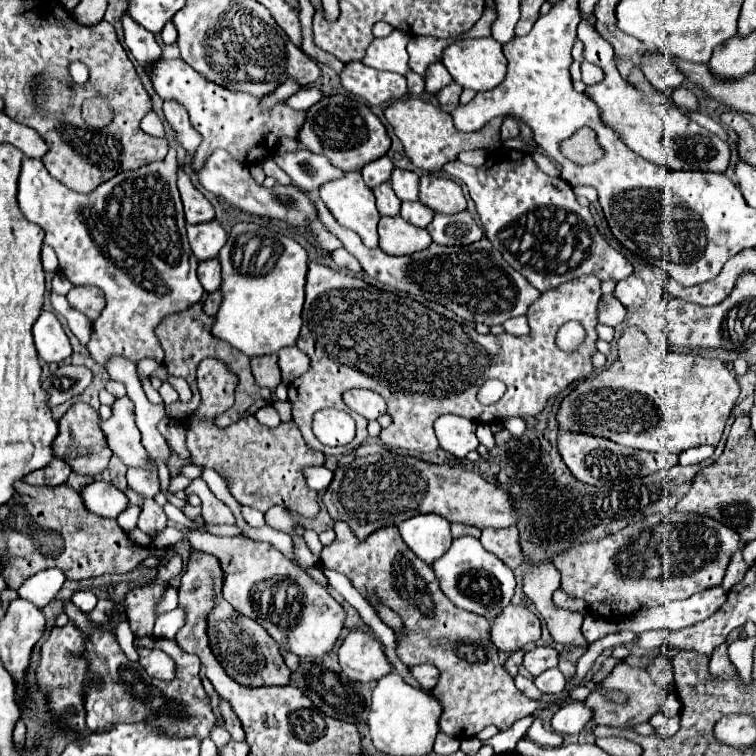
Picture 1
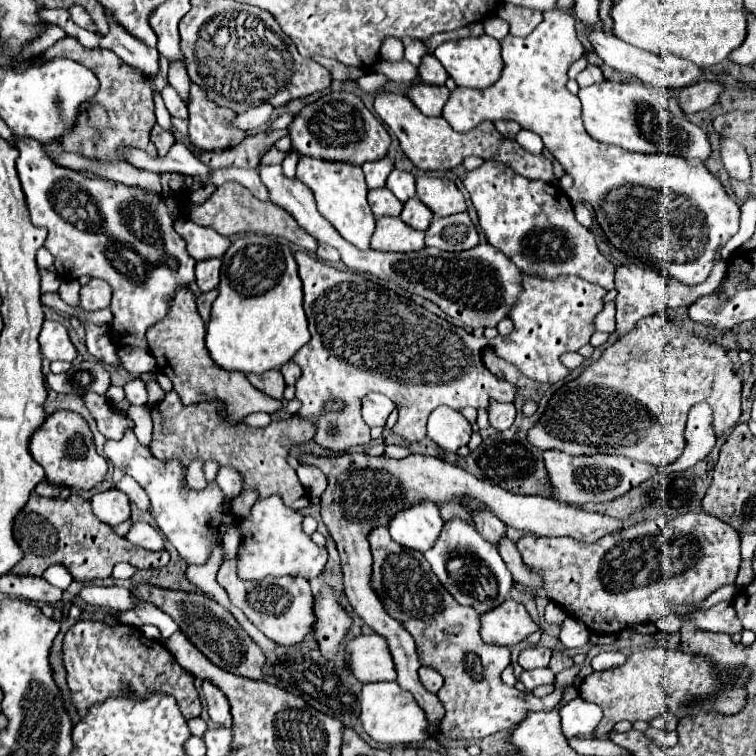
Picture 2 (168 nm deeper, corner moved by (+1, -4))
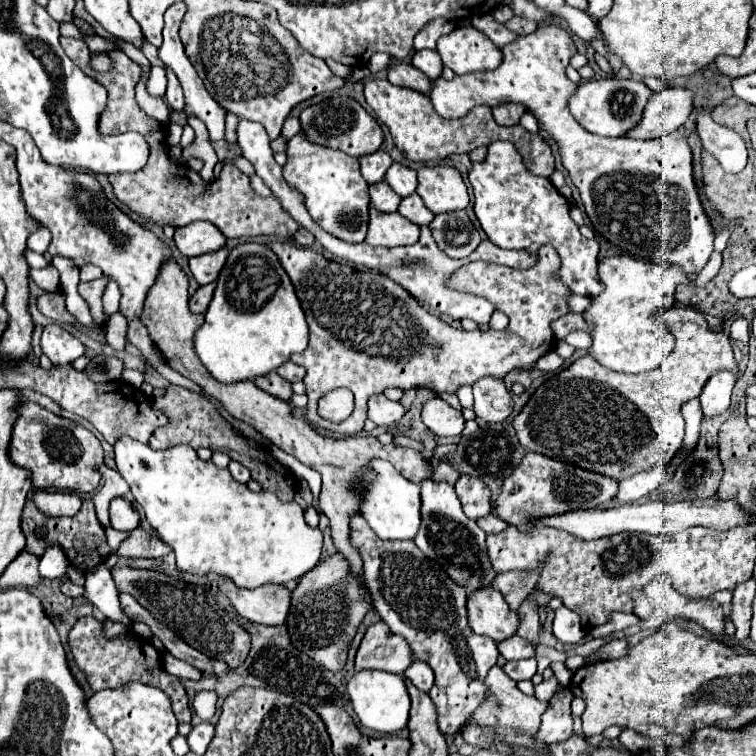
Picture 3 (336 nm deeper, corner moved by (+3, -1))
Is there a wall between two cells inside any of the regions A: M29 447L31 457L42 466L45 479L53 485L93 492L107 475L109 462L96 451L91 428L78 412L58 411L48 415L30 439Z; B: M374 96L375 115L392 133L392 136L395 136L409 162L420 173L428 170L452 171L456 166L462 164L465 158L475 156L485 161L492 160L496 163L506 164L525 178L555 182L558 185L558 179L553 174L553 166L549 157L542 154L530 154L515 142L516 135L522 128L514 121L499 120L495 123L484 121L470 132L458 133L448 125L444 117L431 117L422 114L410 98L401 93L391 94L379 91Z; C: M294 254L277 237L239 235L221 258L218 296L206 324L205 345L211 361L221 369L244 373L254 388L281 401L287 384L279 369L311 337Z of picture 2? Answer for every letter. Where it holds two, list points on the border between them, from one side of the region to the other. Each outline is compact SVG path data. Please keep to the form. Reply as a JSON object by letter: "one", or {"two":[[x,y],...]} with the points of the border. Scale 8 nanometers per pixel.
{"A":"one","B":{"two":[[494,123],[493,126],[500,133],[514,139]]},"C":{"two":[[278,369],[272,368],[261,374],[249,372],[246,375]]}}

